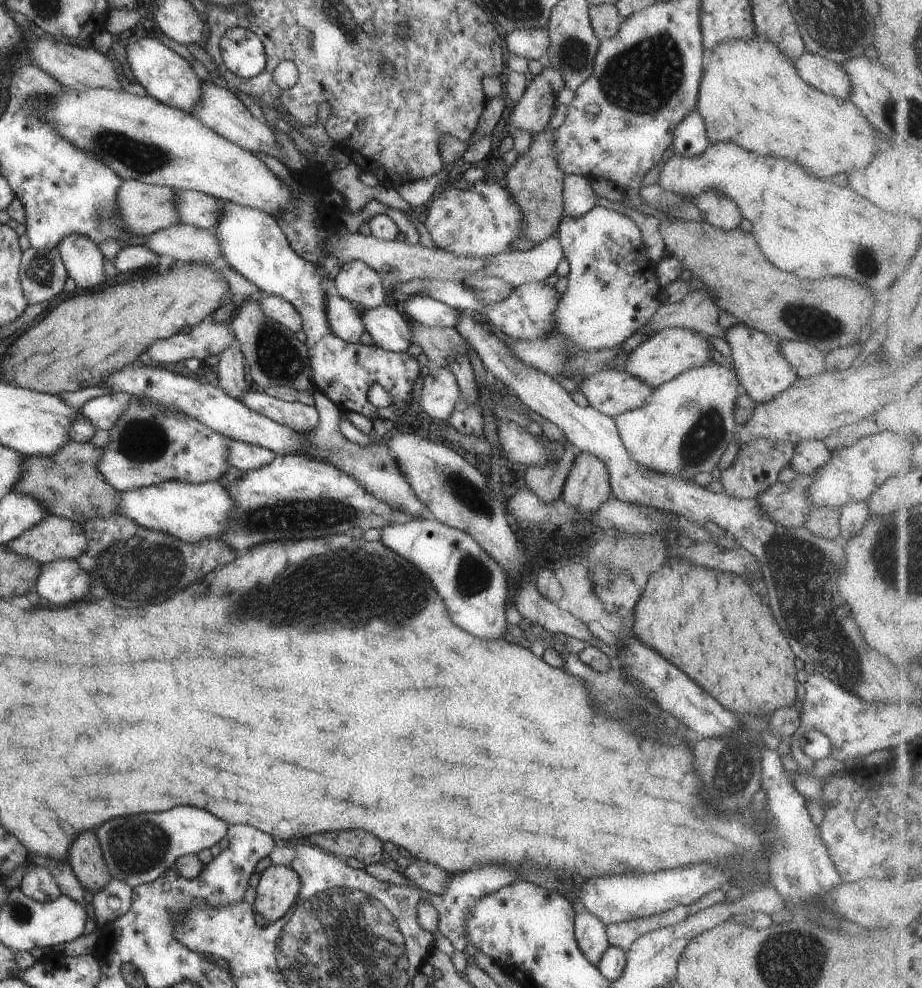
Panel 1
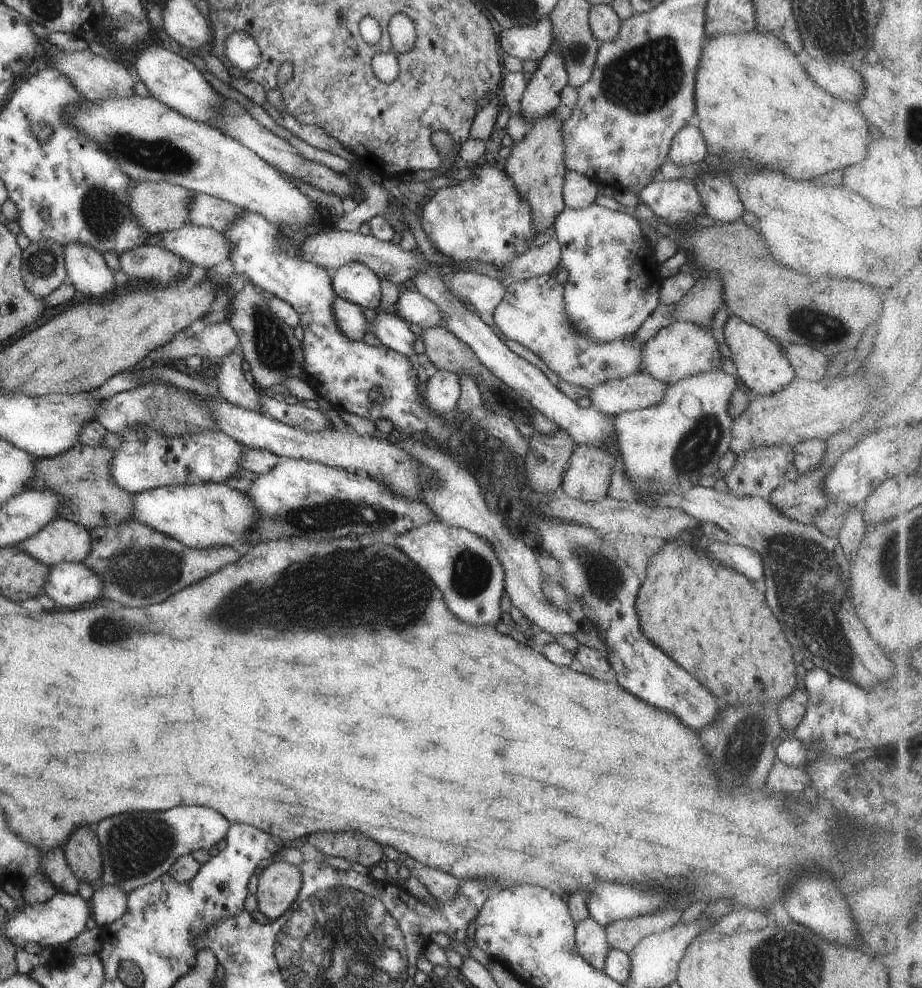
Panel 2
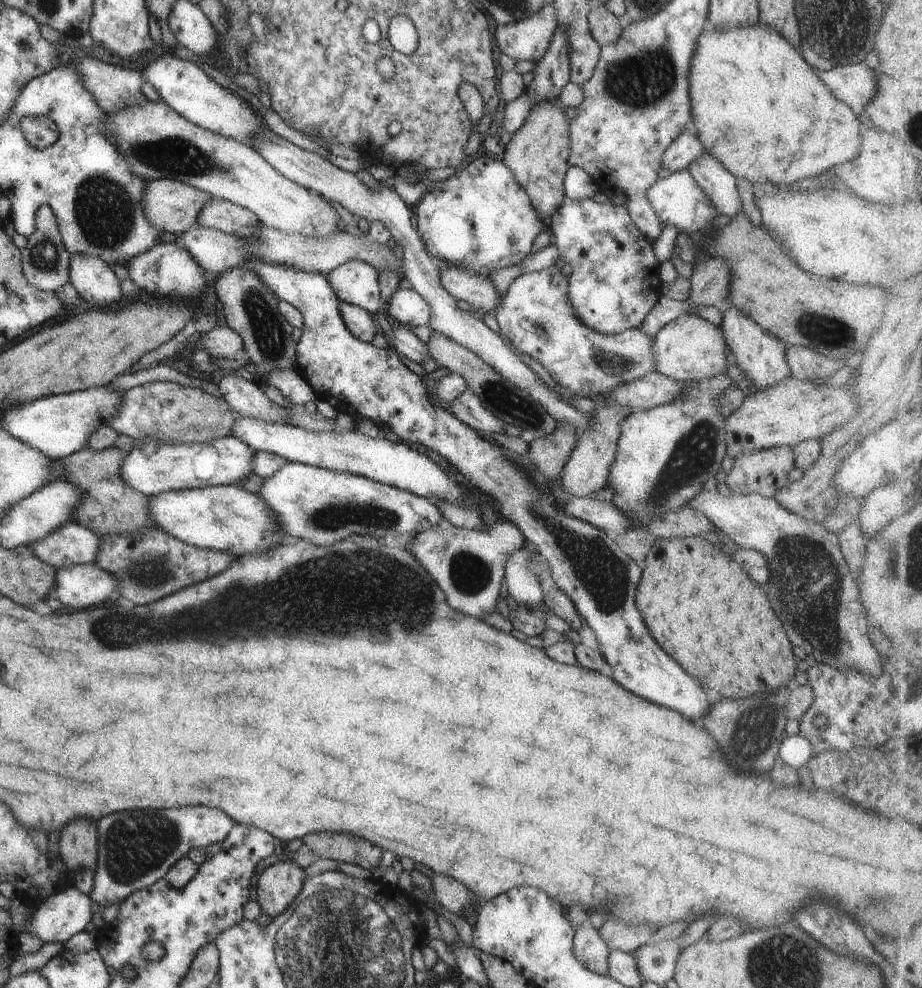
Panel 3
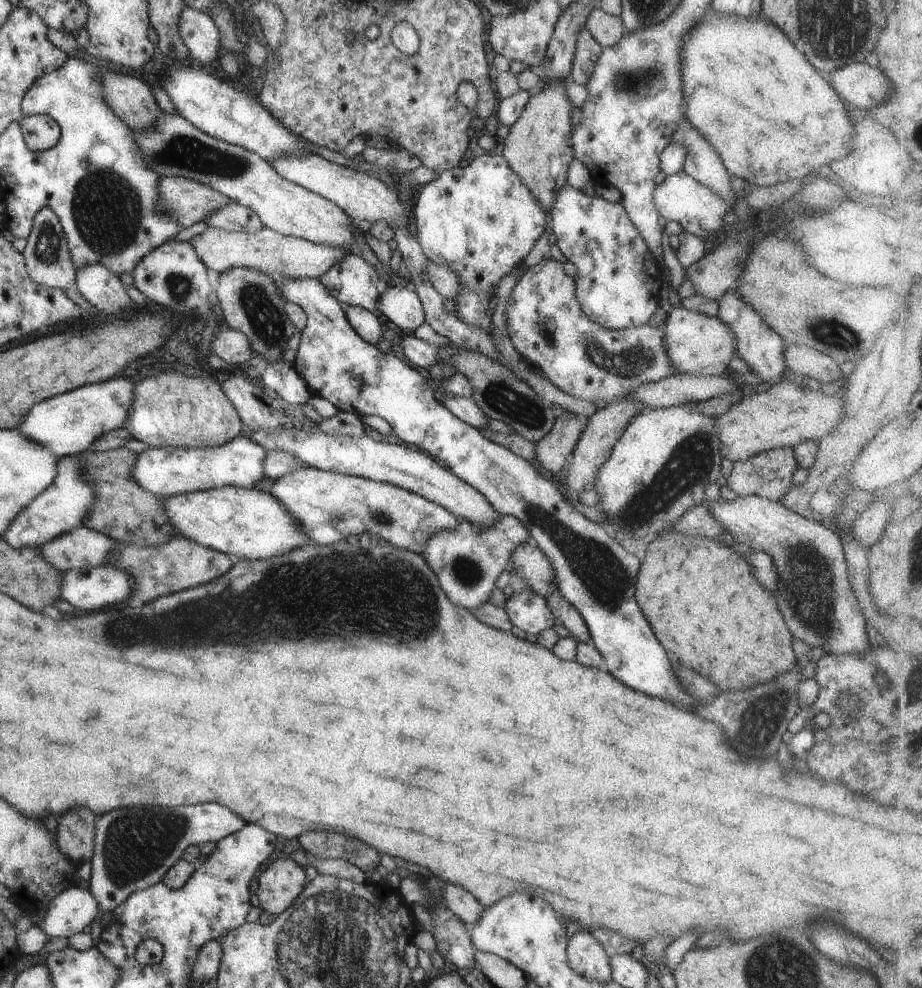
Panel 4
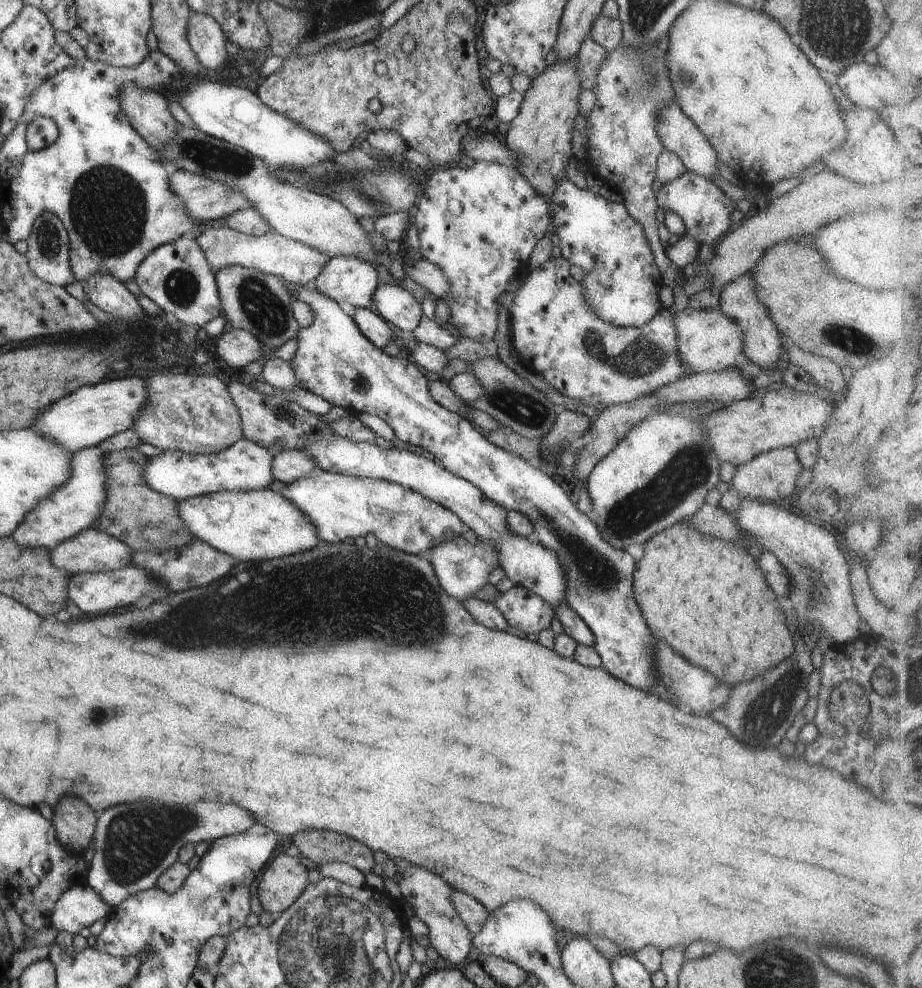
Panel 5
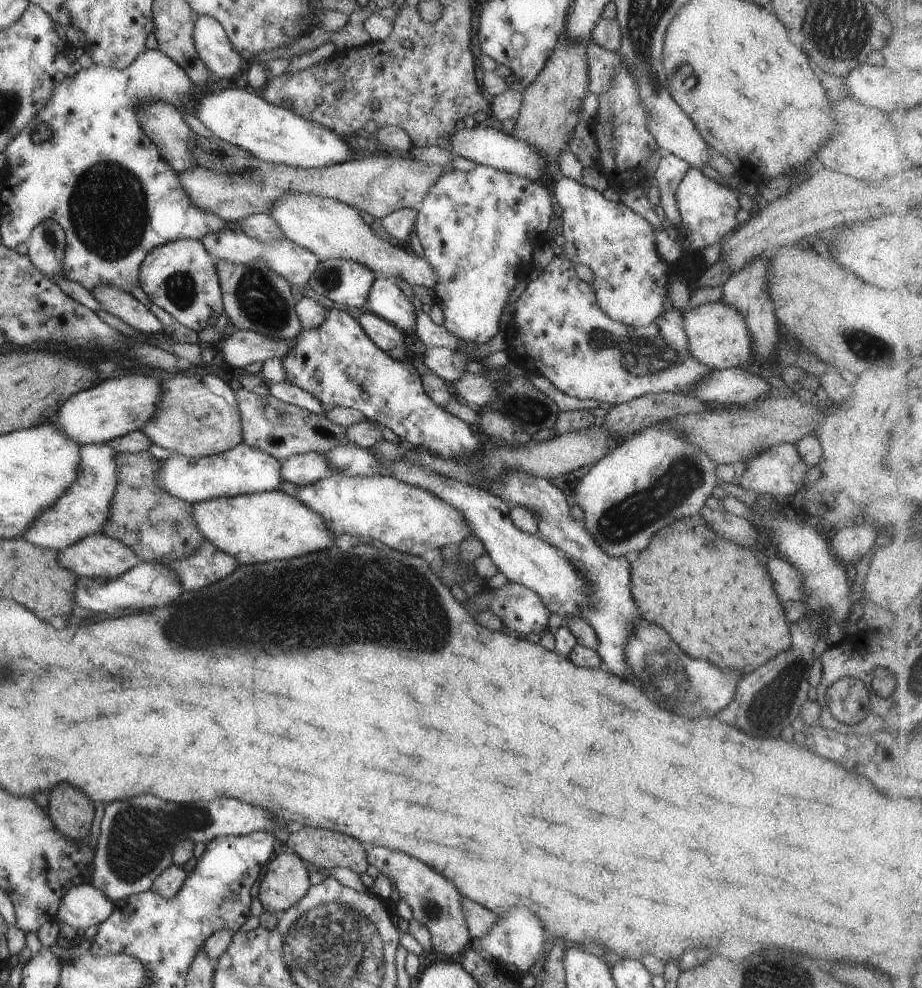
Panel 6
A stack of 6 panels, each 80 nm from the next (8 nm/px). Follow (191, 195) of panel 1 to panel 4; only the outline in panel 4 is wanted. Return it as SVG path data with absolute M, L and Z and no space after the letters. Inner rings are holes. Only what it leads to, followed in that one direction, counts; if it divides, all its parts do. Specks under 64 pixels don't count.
M229 203L221 207L205 220L209 227L226 231L245 231L246 233L257 232L264 227L260 218L250 208Z

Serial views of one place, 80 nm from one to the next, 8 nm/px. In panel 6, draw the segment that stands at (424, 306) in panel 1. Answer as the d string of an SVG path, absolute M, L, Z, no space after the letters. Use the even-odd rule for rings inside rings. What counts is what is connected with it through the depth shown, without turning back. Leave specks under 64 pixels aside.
M375 277L368 290L365 309L399 330L412 329L414 326L413 305L391 278Z

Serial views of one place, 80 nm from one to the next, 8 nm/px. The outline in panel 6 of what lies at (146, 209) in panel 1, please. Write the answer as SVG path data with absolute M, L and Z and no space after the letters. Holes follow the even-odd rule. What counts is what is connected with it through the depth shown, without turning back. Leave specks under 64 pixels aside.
M380 151L366 154L358 160L351 159L314 169L258 161L256 167L242 173L218 173L197 166L178 171L176 175L196 207L215 213L224 221L240 221L255 213L267 214L274 207L274 202L287 192L329 197L356 211L363 210L373 218L381 218L399 209L416 209L429 187L449 169L447 165L428 165L408 154Z

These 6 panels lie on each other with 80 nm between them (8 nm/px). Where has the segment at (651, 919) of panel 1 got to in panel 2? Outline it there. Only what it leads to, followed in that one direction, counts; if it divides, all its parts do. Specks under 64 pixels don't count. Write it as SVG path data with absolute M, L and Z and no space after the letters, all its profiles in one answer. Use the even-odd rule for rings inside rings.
M659 910L657 914L637 915L617 919L605 925L606 941L611 949L627 953L643 938L658 931L664 931L679 920L681 910Z

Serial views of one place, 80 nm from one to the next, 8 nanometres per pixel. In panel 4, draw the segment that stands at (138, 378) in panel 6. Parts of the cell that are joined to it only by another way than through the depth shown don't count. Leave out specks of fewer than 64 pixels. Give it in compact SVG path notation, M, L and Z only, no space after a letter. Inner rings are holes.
M110 378L52 396L35 403L15 430L48 448L59 458L79 455L89 450L95 439L121 428L134 399L134 386L131 378Z

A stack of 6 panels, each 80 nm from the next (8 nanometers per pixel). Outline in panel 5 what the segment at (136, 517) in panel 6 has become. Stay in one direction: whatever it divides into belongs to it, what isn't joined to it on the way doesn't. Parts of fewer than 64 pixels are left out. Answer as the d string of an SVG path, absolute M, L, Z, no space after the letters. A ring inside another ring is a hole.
M137 449L105 452L103 457L106 474L104 506L92 527L120 540L132 551L159 552L186 547L195 538L176 511L177 501L154 491L145 484L143 469L147 463L148 457Z

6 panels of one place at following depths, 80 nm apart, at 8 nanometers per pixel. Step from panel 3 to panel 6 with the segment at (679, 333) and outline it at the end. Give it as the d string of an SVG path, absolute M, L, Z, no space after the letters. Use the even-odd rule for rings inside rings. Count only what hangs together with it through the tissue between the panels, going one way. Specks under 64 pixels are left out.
M719 300L698 305L694 308L687 308L682 318L683 328L688 340L688 349L691 356L694 356L701 364L707 365L710 370L720 371L729 367L739 367L745 363L752 354L750 346L750 332L745 324L744 318L737 309L730 307L727 303Z

